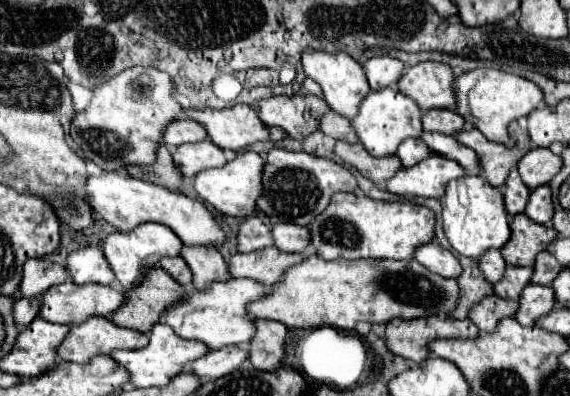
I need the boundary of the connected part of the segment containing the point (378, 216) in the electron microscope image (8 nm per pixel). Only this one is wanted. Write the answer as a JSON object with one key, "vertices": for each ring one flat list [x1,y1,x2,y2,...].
{"vertices":[[336,193,308,231,322,259,412,259,414,249,434,237,434,213,410,201,376,201,360,193]]}

